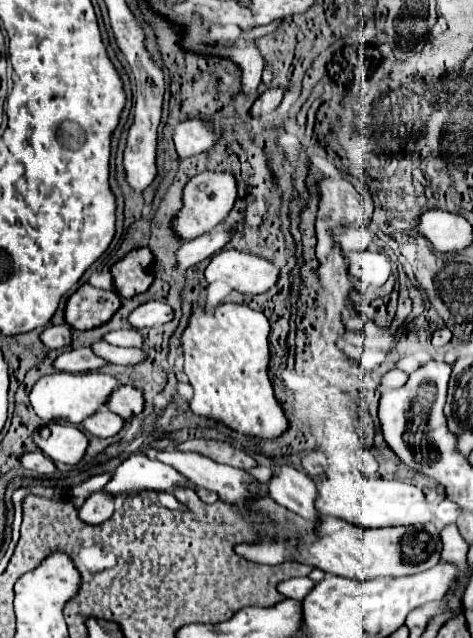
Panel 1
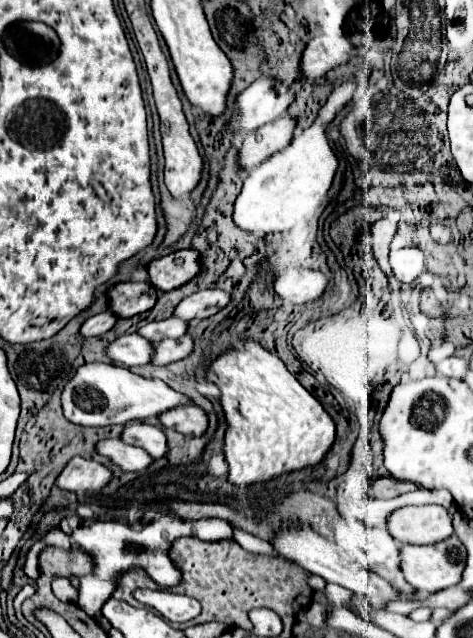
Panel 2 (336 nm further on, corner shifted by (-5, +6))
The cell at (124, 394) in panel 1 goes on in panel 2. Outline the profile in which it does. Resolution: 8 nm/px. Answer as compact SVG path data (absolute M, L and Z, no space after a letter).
M199 406L173 408L165 414L161 414L159 420L163 422L165 428L173 428L173 430L181 432L183 436L189 436L189 438L203 436L207 432L207 426L209 426L209 418L207 418L205 410Z

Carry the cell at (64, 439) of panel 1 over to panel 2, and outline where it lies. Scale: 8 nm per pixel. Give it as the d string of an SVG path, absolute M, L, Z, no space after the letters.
M101 440L97 452L111 458L125 472L141 472L155 462L143 448L123 444L123 440Z

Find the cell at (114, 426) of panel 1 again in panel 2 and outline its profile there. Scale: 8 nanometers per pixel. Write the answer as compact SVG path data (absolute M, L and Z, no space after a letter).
M139 420L127 422L121 440L127 442L127 444L133 444L133 446L139 446L139 448L147 450L153 458L165 458L169 454L165 432L155 428L155 426L151 426L151 424L139 422Z

